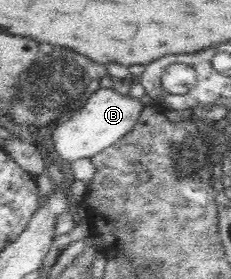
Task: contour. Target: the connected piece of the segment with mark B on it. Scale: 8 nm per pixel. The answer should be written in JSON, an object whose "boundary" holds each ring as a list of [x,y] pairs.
{"boundary":[[[114,89],[95,90],[79,111],[56,123],[51,134],[56,156],[61,160],[74,162],[80,158],[91,158],[117,143],[134,128],[139,114],[146,108],[140,99],[129,95],[120,95]]]}

